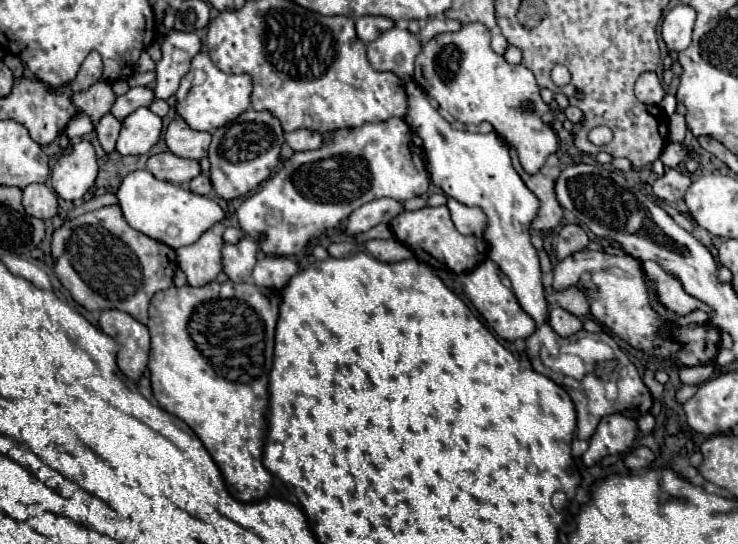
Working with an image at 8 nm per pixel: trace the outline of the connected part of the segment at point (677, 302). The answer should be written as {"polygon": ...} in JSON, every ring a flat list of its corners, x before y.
{"polygon":[[652,260,642,262,642,268,644,268,646,276,656,282,660,302,666,304,670,310,674,310,676,314,682,314,684,316,684,314,688,314,688,312,692,312,696,308,706,310,706,312,710,310,704,302,688,296,684,292,684,288,680,286,680,282,676,278,672,278,668,272,664,272,656,262,652,262]]}

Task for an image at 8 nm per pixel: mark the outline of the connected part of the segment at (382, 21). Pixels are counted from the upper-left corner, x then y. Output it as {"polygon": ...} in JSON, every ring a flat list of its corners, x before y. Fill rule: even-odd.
{"polygon":[[360,16,360,18,356,18,356,34,364,44,376,40,382,32,386,32,392,26,394,26,394,22,390,18,382,18,382,16]]}

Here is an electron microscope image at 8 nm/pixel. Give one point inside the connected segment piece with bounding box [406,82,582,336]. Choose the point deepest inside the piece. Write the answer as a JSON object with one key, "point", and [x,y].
{"point":[475,169]}

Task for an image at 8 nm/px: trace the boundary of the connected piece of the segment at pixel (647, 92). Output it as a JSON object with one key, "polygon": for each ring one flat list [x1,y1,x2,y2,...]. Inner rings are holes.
{"polygon":[[648,72,648,74,642,74,638,80,636,80,636,86,634,86,634,94,636,98,646,104,646,106,658,106,662,102,662,98,666,96,656,72]]}

